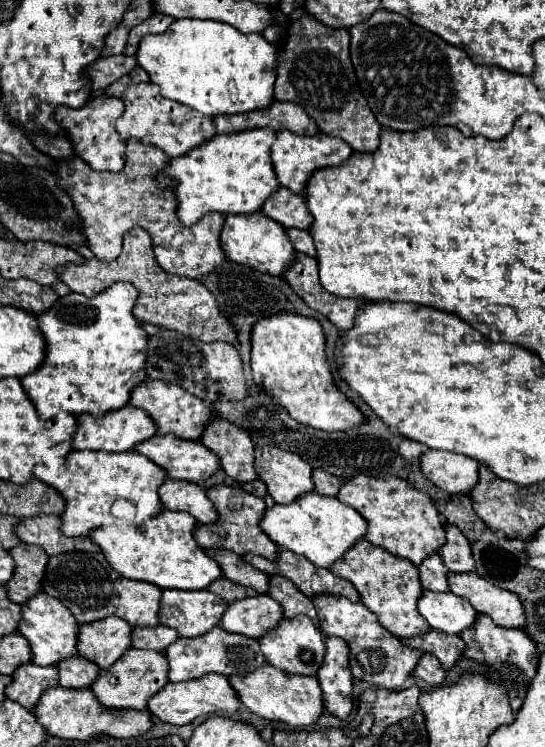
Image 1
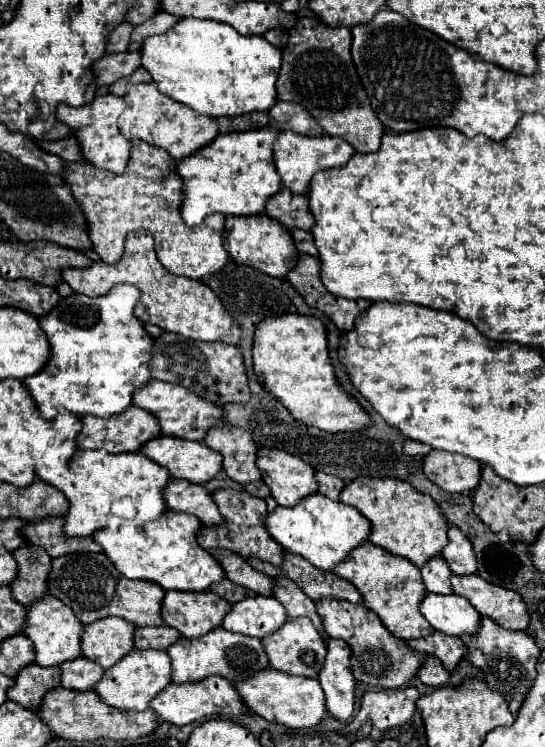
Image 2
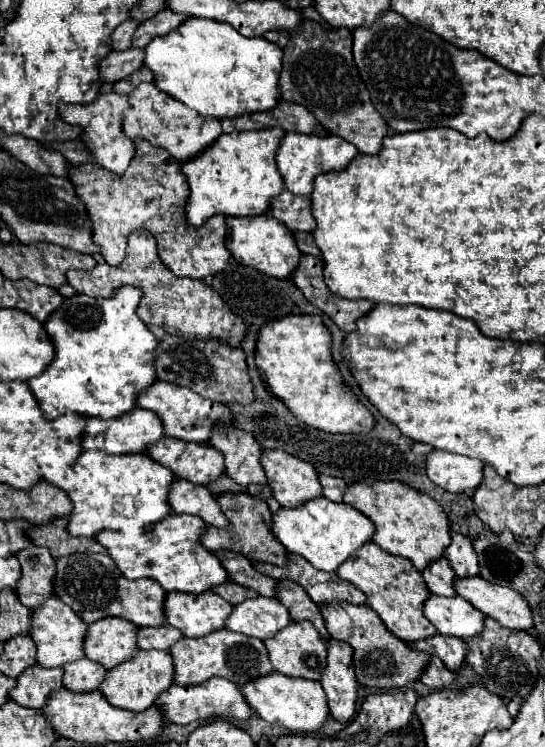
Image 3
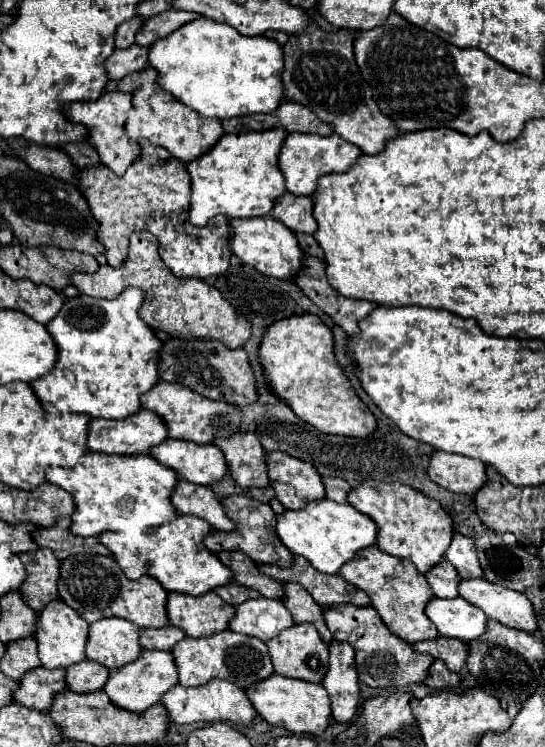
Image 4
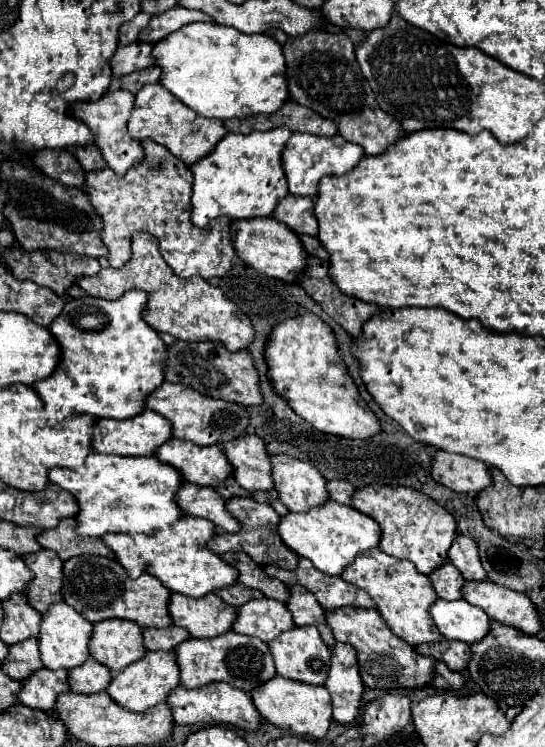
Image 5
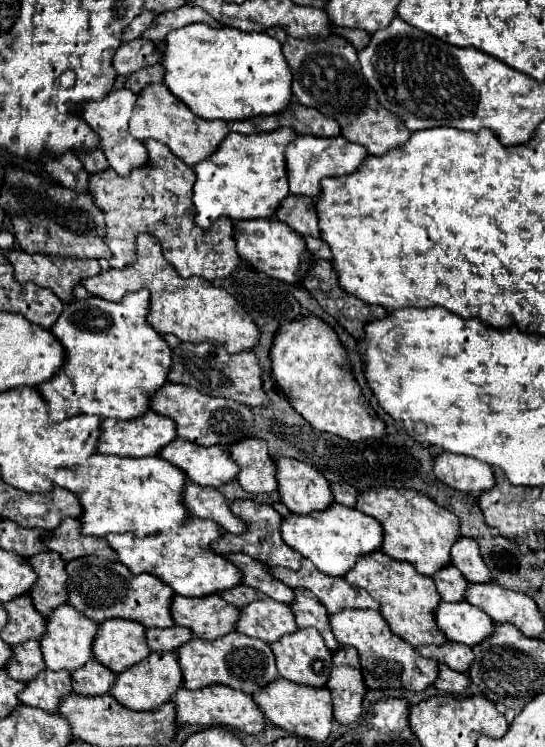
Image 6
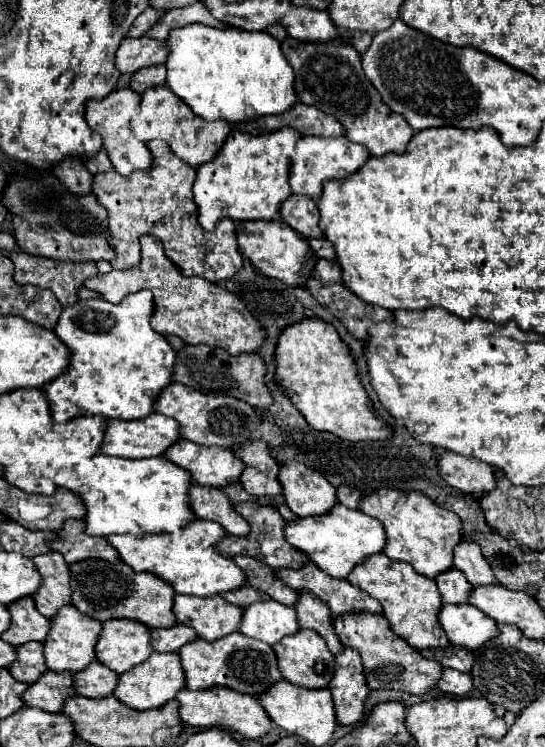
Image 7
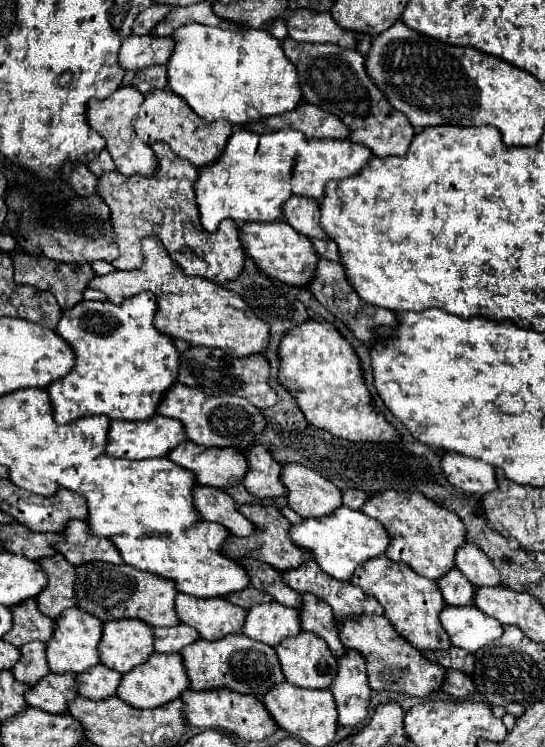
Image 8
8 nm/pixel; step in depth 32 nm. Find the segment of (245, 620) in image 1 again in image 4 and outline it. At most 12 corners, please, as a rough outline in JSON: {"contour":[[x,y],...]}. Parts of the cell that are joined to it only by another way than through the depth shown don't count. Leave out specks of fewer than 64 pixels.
{"contour":[[284,602],[236,608],[230,630],[268,642],[292,624]]}

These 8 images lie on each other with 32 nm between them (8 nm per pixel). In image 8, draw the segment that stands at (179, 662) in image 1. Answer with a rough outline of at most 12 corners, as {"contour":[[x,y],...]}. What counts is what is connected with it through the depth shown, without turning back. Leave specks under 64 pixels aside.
{"contour":[[244,634],[180,654],[192,690],[262,698],[286,682],[274,648]]}

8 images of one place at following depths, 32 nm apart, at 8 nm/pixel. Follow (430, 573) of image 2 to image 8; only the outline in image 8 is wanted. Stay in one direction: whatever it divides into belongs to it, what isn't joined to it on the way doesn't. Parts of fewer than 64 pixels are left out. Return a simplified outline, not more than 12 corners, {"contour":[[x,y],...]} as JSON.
{"contour":[[458,568],[438,580],[450,606],[472,606],[476,588]]}

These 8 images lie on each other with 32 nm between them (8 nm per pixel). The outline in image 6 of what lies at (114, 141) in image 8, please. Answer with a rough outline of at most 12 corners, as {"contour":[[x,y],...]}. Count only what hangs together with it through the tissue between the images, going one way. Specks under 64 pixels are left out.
{"contour":[[110,92],[82,108],[120,176],[148,164],[148,150],[128,132],[138,96]]}

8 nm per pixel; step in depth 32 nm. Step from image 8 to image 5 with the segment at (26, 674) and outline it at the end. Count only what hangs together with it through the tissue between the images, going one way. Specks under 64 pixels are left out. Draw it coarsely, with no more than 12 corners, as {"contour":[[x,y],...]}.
{"contour":[[38,640],[10,646],[2,670],[26,680],[44,668]]}

